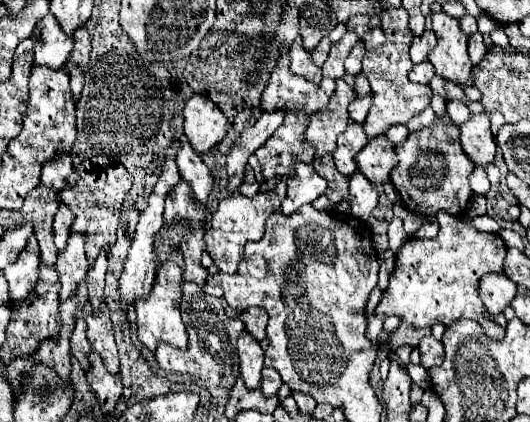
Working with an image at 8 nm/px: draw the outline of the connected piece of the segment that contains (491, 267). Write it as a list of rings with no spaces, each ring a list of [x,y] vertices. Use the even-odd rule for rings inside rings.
[[[440,211],[436,218],[440,231],[434,239],[408,237],[400,247],[390,285],[376,307],[376,315],[380,319],[396,315],[416,329],[428,329],[436,323],[450,327],[458,319],[474,319],[488,339],[500,341],[500,337],[504,337],[504,327],[486,317],[486,309],[478,297],[478,279],[486,273],[502,273],[506,257],[504,241],[498,233],[478,231],[464,213],[450,215]]]

